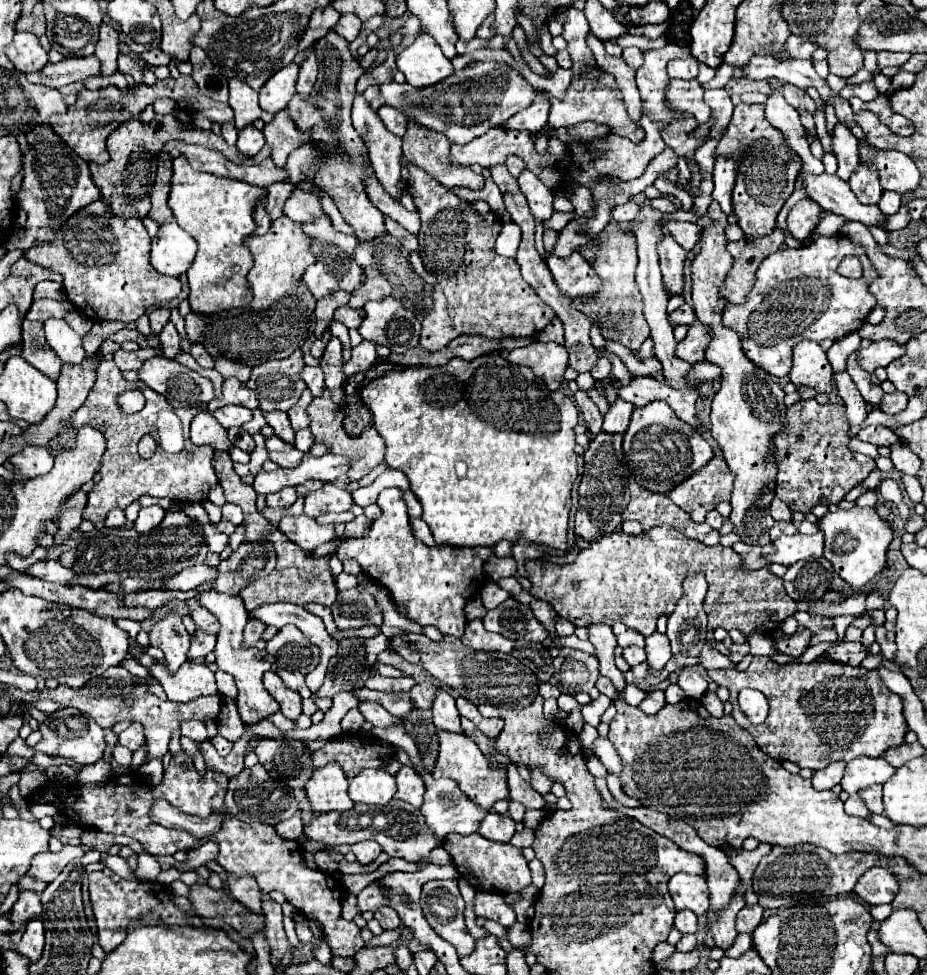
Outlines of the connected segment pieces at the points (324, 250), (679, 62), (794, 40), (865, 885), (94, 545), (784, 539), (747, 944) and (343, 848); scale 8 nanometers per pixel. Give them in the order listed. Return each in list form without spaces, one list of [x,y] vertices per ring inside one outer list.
[[[296,189],[294,195],[286,201],[284,215],[288,215],[292,221],[300,221],[304,233],[312,239],[312,251],[316,255],[316,263],[310,265],[306,269],[306,273],[304,273],[304,283],[308,285],[312,295],[316,299],[320,299],[320,297],[324,297],[328,293],[336,293],[338,289],[352,293],[360,285],[360,275],[362,275],[362,269],[352,259],[352,253],[354,253],[356,245],[358,245],[358,239],[354,235],[338,233],[332,227],[328,215],[322,211],[318,197],[314,193],[306,193],[302,189]]]
[[[680,57],[668,61],[668,75],[672,79],[694,79],[698,75],[698,61],[694,57]]]
[[[790,35],[786,41],[786,53],[792,59],[812,59],[812,53],[816,51],[816,43],[812,41],[804,41],[802,37]]]
[[[872,867],[858,879],[854,893],[868,905],[892,903],[894,895],[898,893],[896,875],[886,867]]]
[[[168,511],[164,521],[162,521],[162,537],[154,535],[154,533],[136,533],[134,529],[108,529],[108,531],[90,531],[86,533],[78,547],[76,547],[76,559],[72,565],[72,571],[76,573],[76,581],[72,581],[72,585],[84,585],[90,589],[102,589],[114,581],[122,581],[128,577],[138,577],[138,579],[160,579],[166,575],[176,575],[186,567],[198,565],[206,559],[208,547],[204,545],[204,535],[200,533],[200,523],[192,521],[190,517],[186,517],[182,511]]]
[[[822,531],[814,535],[796,533],[792,537],[782,535],[778,541],[774,541],[774,545],[778,551],[774,555],[768,555],[768,561],[780,565],[792,565],[800,559],[820,557],[824,553],[824,533]]]
[[[738,935],[736,937],[736,941],[734,941],[734,945],[732,947],[728,947],[726,951],[724,951],[724,955],[726,957],[740,957],[740,955],[744,955],[748,949],[752,949],[752,939],[750,939],[750,935]]]
[[[362,841],[362,843],[356,843],[356,845],[340,845],[340,847],[334,847],[338,853],[346,853],[346,851],[354,851],[356,853],[356,859],[360,865],[370,865],[378,859],[378,855],[382,853],[380,845],[376,841]]]

